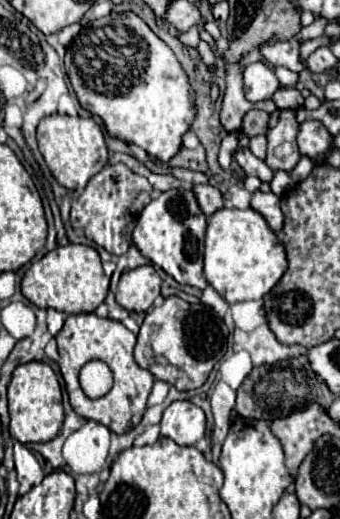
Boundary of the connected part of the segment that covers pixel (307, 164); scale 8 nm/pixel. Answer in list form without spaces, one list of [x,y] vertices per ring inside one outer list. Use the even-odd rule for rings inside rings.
[[[301,157],[301,161],[295,165],[295,169],[291,171],[291,177],[293,177],[293,181],[295,183],[299,183],[299,181],[303,181],[303,177],[307,177],[307,173],[311,173],[311,169],[315,167],[315,163],[313,163],[313,159],[309,159],[309,157]]]

